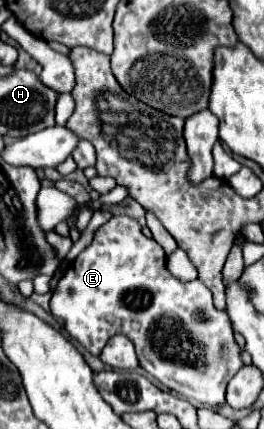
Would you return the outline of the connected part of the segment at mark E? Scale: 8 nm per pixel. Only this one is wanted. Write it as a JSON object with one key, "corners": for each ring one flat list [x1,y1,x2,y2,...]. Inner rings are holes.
{"corners":[[126,215,113,216,111,220,105,222,93,236,93,242,77,256,77,260,67,268,67,272,63,274,63,278,59,280,55,292,53,292,53,298,51,298,51,314,61,318,65,322,65,330,83,346,87,348,91,354,99,356,101,350,105,348,107,340,115,334,123,334,127,336,133,344,135,344,135,350,137,350,137,358,139,358,139,364,143,370,147,370,153,378,157,378,165,388,189,398,189,400,197,400,197,402,203,402,203,404,209,404,209,406,221,406,225,402,225,388,227,388,227,382,243,368,243,360,241,360,241,348,239,344,235,342,233,338,233,326,231,326,231,320,227,316,225,310,217,310,213,306,213,296,209,292,207,286,203,286,199,280,193,280,193,282,181,282,177,280,167,268,165,268,165,254,163,254,163,248,153,240,153,238,145,238,143,232,141,232,141,226,139,222,135,222,133,218],[133,322,139,322,139,328,135,330,133,328]]}

